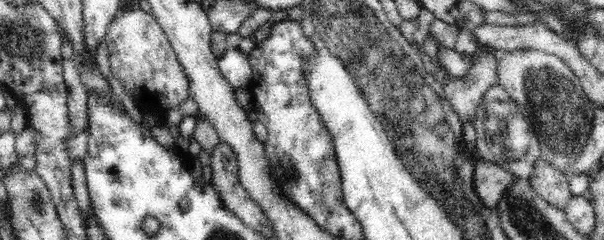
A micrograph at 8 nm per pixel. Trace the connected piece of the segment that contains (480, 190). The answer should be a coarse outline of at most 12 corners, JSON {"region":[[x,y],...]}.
{"region":[[479,159],[474,192],[496,208],[515,178],[507,167]]}

